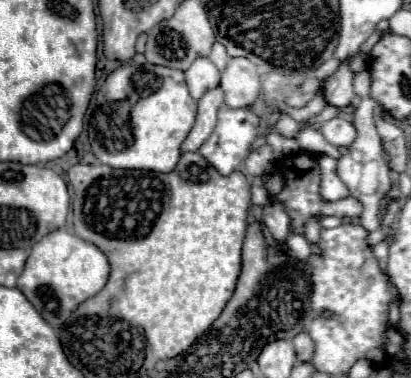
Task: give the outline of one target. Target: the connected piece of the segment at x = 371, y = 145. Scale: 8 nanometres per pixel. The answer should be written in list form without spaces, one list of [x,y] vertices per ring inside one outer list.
[[[361,71],[355,75],[355,93],[359,95],[361,103],[355,109],[355,129],[357,129],[357,139],[351,143],[349,151],[337,161],[337,173],[343,179],[343,183],[349,187],[351,197],[359,199],[363,203],[363,213],[361,213],[361,225],[367,231],[375,231],[381,225],[379,219],[379,203],[381,199],[389,193],[391,189],[391,177],[389,177],[389,167],[383,161],[383,145],[381,145],[381,137],[375,129],[375,121],[373,121],[373,109],[377,105],[377,101],[371,97],[371,75],[369,71]]]

